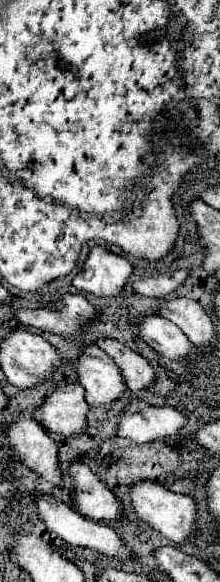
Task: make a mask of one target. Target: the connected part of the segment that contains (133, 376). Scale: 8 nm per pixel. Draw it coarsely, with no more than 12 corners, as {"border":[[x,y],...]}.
{"border":[[113,338],[95,344],[113,358],[129,390],[153,382],[153,368],[143,356]]}

